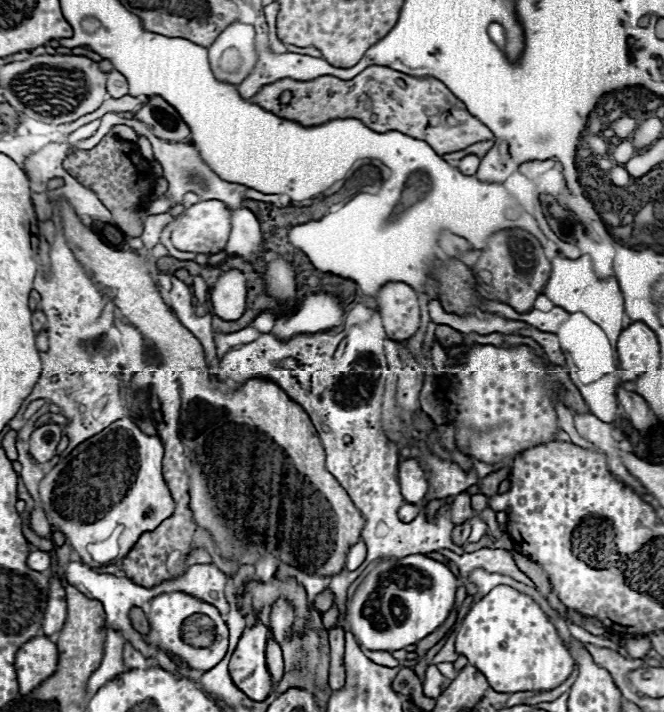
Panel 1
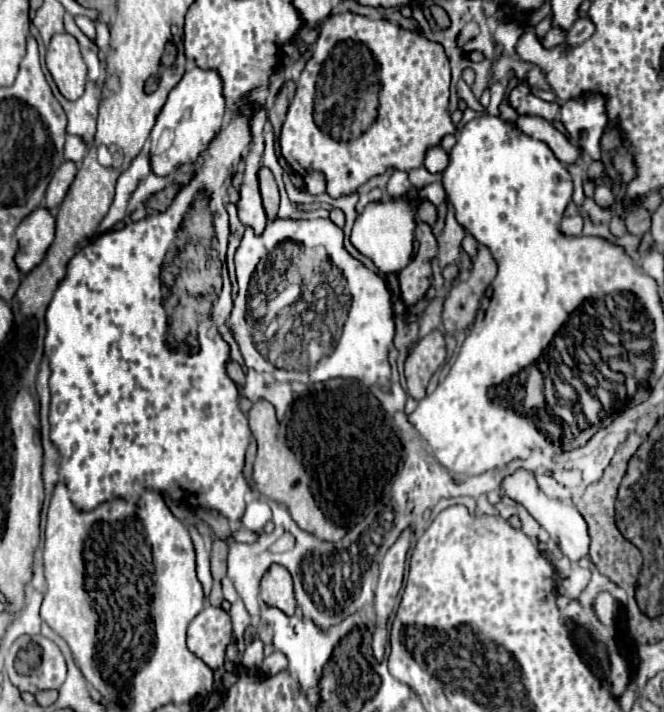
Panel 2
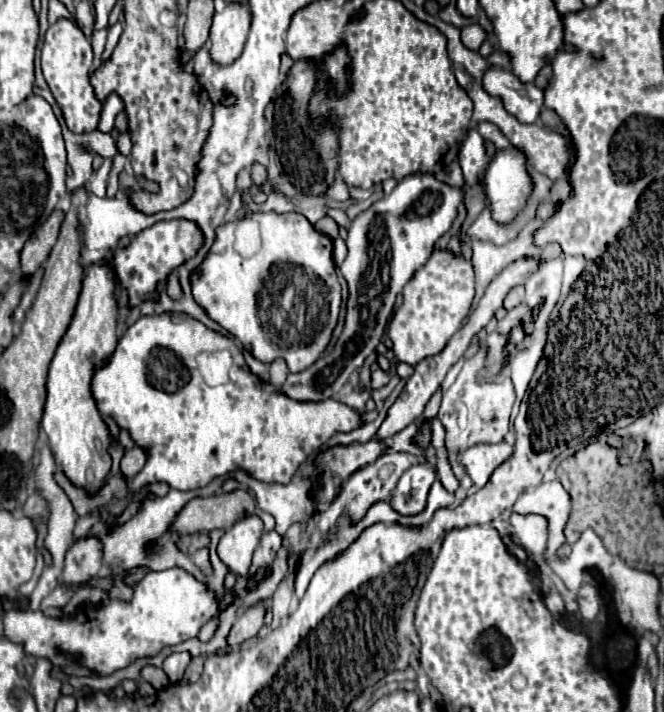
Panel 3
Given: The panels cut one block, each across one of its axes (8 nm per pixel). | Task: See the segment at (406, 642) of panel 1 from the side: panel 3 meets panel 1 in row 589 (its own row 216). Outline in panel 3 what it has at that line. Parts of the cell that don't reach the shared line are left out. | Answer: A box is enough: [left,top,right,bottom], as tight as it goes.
[280,128,490,402]

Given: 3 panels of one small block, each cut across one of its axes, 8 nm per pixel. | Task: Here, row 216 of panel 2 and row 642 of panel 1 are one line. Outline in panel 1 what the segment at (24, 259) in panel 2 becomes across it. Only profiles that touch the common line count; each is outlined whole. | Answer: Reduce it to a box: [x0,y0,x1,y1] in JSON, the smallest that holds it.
[16,636,58,696]

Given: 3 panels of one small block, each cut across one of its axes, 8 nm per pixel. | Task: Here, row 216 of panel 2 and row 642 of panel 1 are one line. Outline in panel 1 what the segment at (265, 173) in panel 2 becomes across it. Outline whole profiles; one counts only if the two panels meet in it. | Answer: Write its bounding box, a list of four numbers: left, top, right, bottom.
[266,640,284,684]

